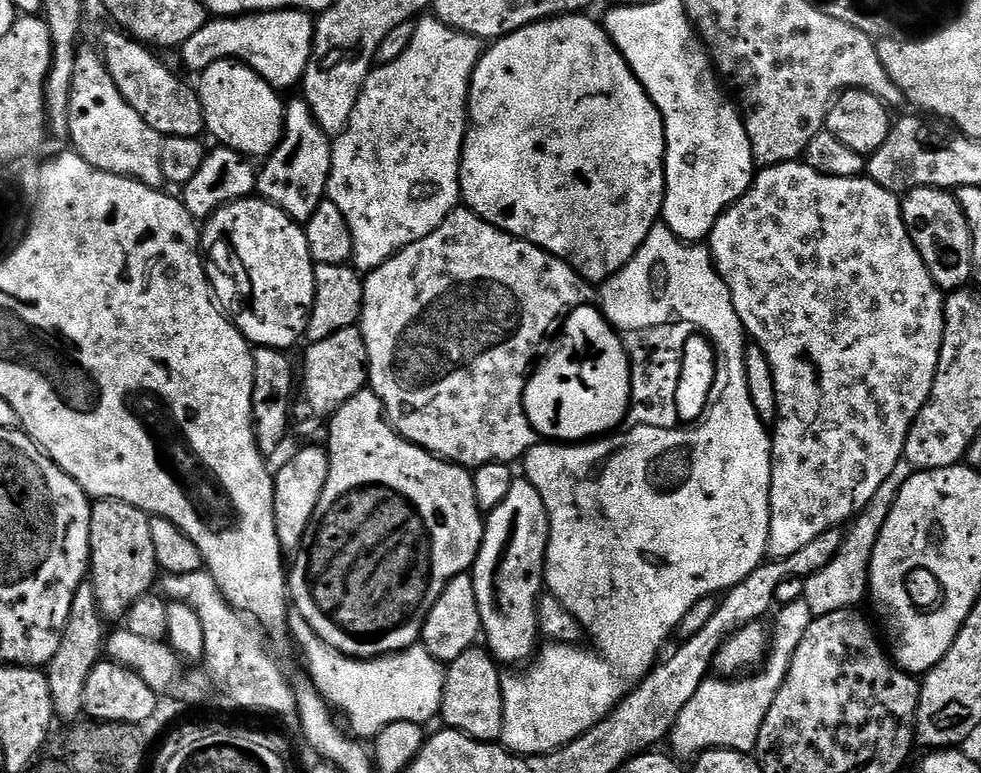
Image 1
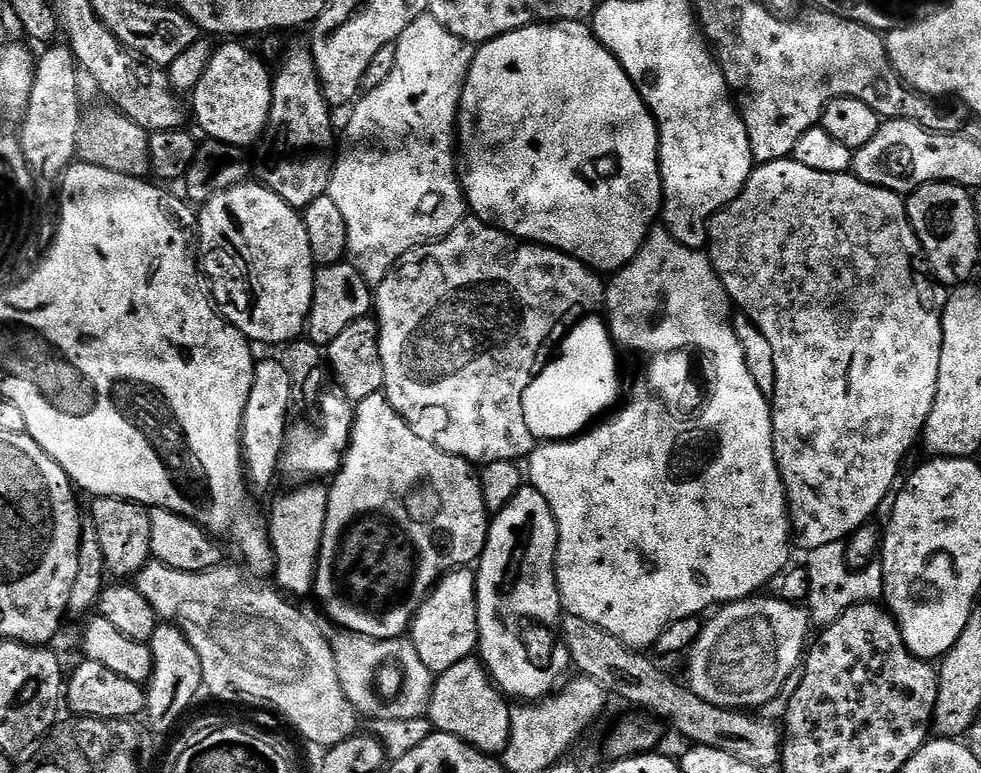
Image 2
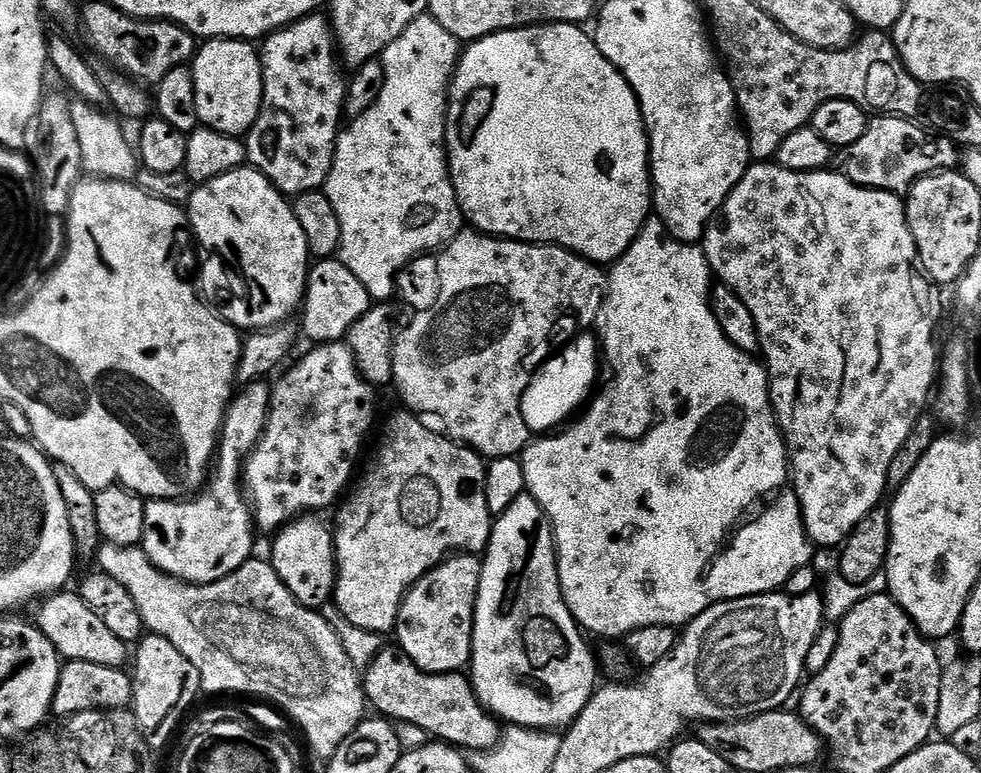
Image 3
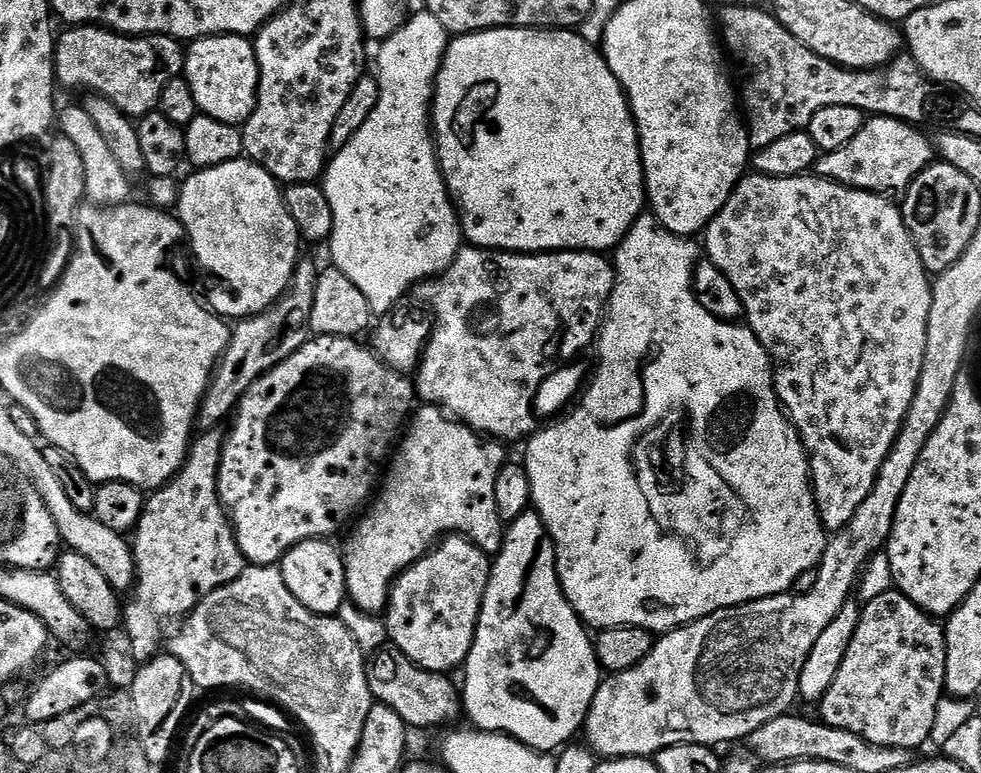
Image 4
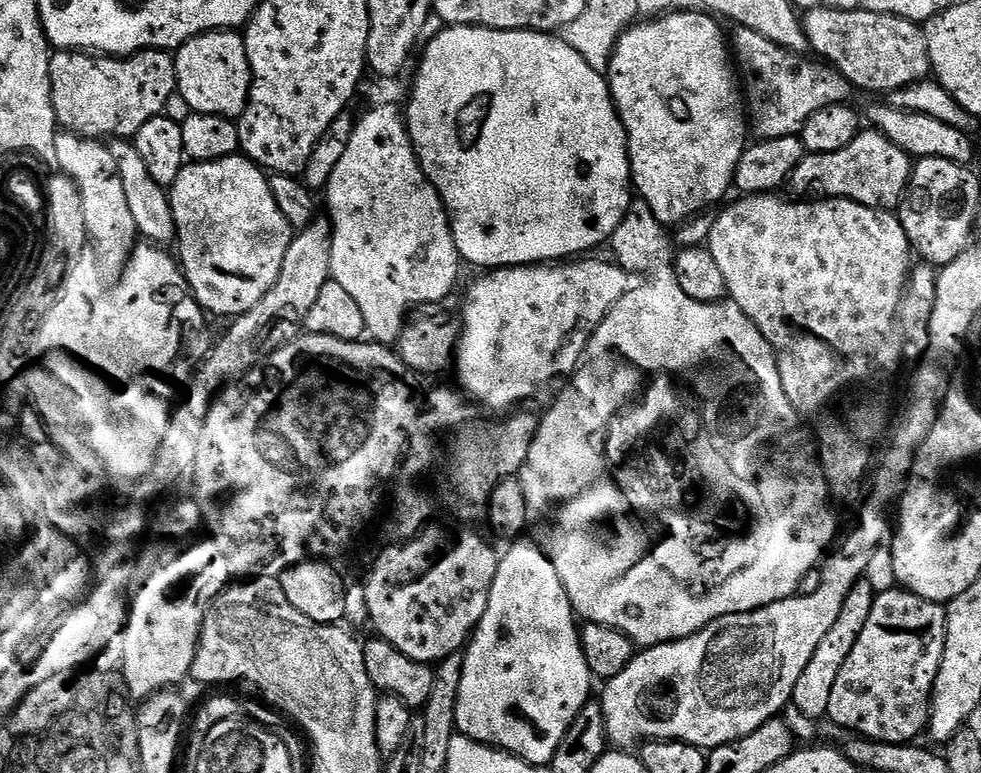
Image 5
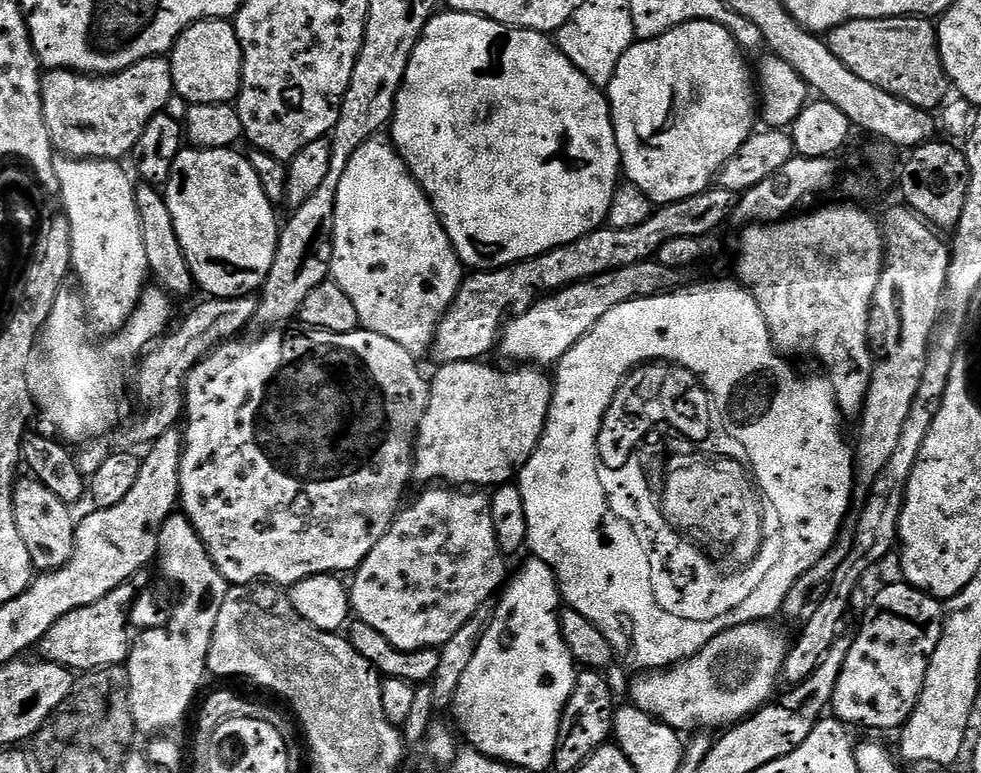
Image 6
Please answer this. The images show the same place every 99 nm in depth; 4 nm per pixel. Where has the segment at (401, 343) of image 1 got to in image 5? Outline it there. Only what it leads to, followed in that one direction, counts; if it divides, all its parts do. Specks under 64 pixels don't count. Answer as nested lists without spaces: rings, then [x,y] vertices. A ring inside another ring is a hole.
[[[592,258],[494,268],[480,274],[469,286],[464,296],[464,320],[456,341],[454,369],[460,379],[459,387],[477,405],[493,408],[496,414],[507,413],[523,405],[520,403],[530,399],[543,384],[550,383],[563,372],[571,373],[579,364],[589,336],[604,321],[611,308],[638,283],[637,277],[632,277],[626,269],[608,260],[588,259]]]

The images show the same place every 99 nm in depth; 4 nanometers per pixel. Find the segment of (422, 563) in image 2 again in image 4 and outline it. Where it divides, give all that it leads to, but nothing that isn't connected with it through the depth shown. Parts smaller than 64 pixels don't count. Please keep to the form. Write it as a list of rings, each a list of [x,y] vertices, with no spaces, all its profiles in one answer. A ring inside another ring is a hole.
[[[420,406],[411,413],[399,444],[387,465],[386,475],[374,499],[367,505],[363,515],[355,521],[356,529],[354,524],[347,533],[348,541],[342,544],[348,587],[347,599],[351,603],[353,600],[364,612],[383,613],[387,609],[388,596],[392,592],[392,584],[396,577],[427,556],[441,538],[449,534],[465,536],[489,554],[499,552],[504,542],[505,529],[496,512],[494,498],[496,479],[506,463],[503,443],[489,442],[483,435],[449,418],[435,406]]]

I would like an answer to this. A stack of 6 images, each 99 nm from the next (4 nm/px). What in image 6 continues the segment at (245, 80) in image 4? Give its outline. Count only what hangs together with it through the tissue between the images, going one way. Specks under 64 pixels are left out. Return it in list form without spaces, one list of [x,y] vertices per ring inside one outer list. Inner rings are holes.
[[[203,20],[191,24],[176,39],[170,53],[172,87],[175,95],[193,104],[232,104],[240,95],[242,50],[235,23],[228,20]]]

